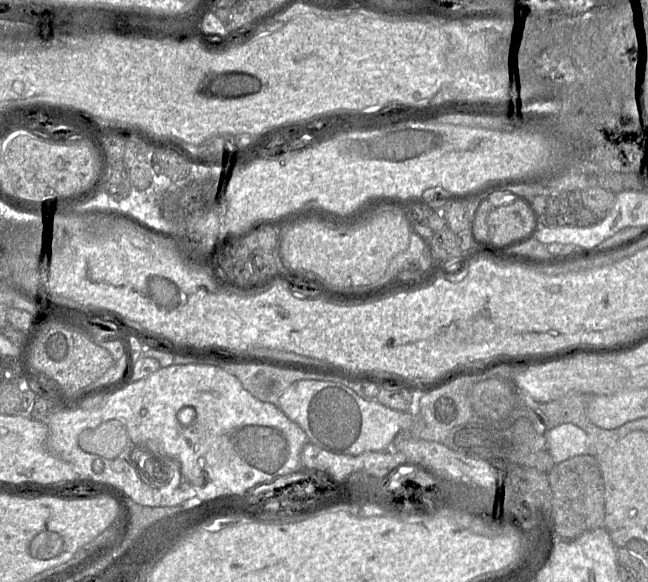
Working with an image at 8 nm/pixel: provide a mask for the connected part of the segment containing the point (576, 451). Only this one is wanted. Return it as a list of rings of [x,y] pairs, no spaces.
[[[565,423],[546,433],[547,449],[555,464],[579,455],[592,455],[591,442],[578,426]]]

